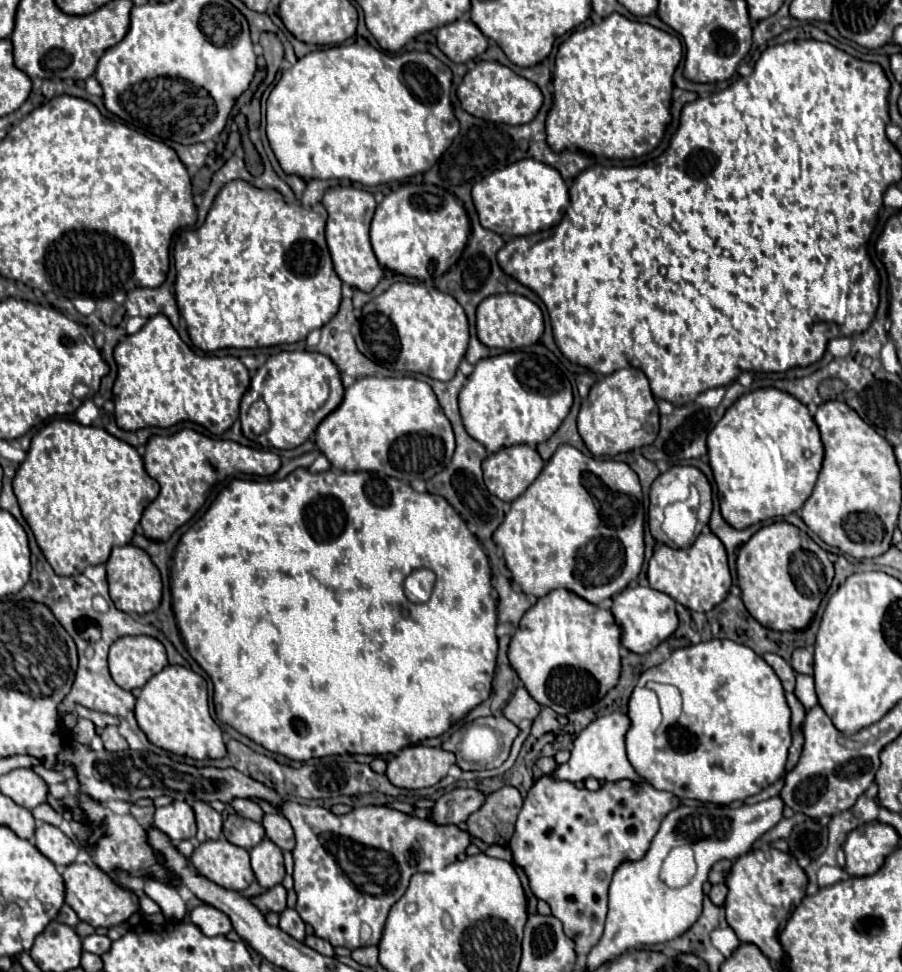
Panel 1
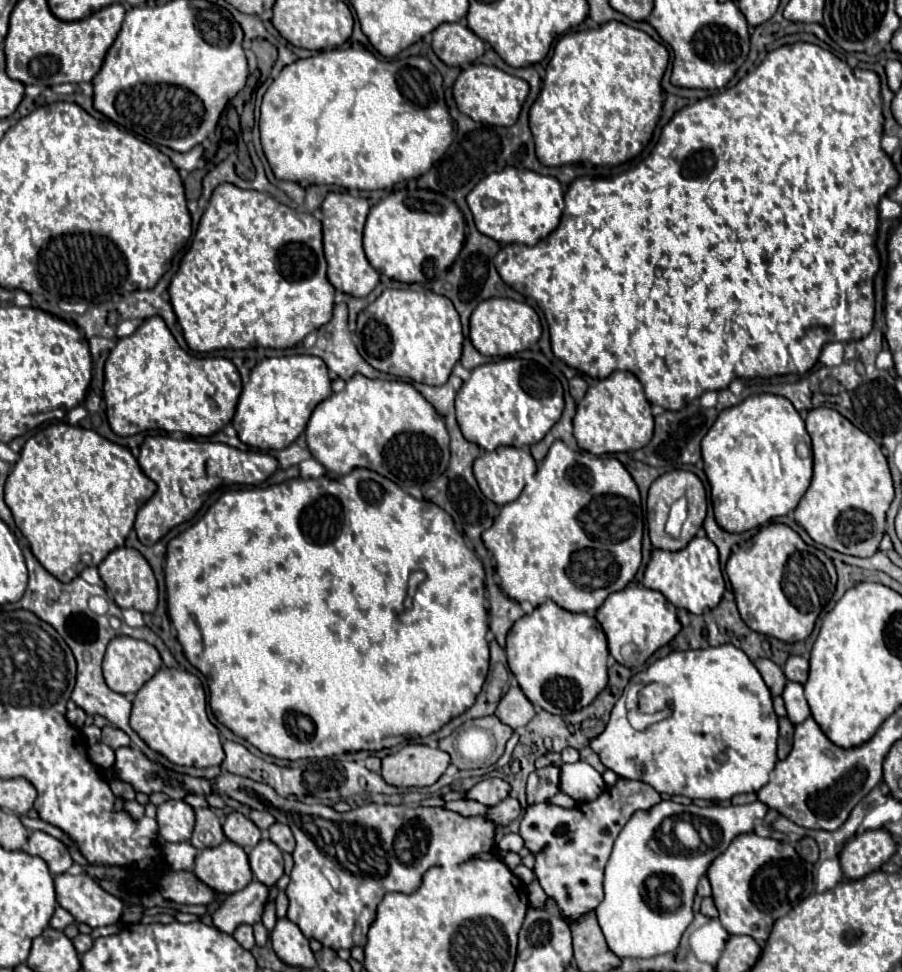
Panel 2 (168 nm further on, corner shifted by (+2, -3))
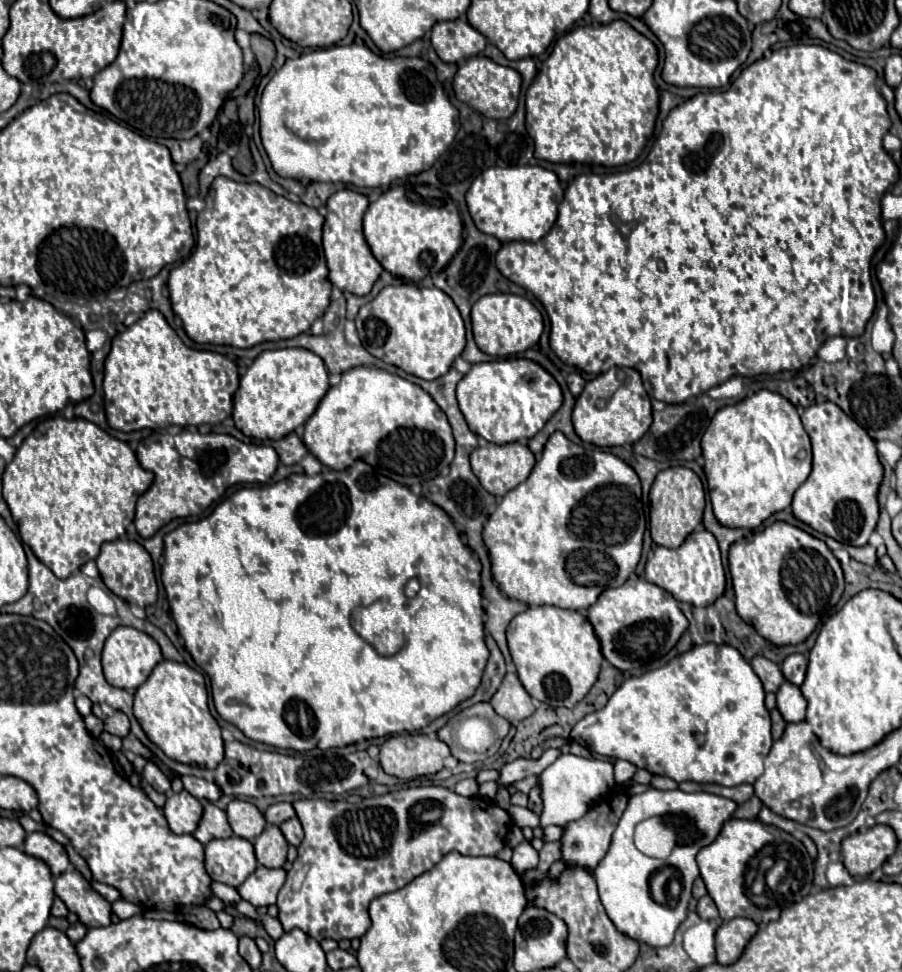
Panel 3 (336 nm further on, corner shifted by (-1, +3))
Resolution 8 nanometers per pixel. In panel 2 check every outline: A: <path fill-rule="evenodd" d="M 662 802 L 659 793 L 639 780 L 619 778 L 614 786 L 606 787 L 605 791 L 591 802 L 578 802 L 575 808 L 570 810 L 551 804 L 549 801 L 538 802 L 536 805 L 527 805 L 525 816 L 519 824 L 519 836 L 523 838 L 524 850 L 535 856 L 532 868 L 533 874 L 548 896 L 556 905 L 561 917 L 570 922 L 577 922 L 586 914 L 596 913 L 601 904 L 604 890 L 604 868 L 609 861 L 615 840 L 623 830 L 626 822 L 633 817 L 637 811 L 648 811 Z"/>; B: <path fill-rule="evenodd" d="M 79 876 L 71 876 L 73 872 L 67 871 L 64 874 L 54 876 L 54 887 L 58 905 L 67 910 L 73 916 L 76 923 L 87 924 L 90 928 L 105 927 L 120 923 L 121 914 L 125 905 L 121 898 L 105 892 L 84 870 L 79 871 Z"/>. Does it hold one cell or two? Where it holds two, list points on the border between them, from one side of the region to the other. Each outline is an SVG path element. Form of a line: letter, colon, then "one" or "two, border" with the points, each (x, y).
A: one
B: one

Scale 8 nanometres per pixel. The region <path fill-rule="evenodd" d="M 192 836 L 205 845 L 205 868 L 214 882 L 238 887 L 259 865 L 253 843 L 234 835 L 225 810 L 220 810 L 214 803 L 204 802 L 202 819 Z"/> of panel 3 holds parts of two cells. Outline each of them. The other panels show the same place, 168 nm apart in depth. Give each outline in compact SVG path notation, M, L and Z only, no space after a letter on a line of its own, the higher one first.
M204 802L203 816L192 836L202 845L210 840L226 839L234 835L225 810L220 810L214 803Z
M239 836L205 844L205 868L214 882L238 887L258 865L253 843Z

